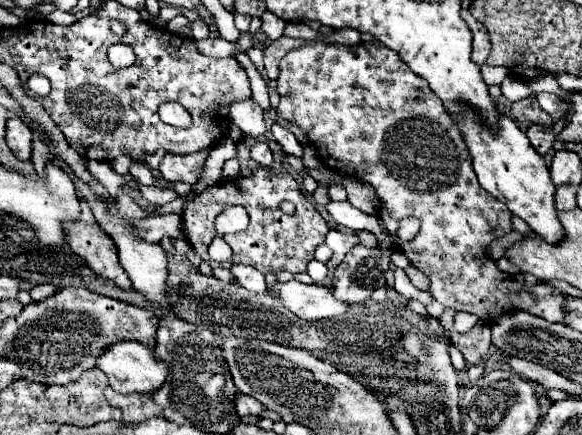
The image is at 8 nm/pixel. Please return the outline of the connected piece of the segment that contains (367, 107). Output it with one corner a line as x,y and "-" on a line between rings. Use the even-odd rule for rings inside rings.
311,42
287,52
279,70
277,92
281,94
281,102
277,106
277,116
303,130
317,148
323,166
371,184
381,200
379,218
389,232
397,230
401,218
415,216
421,220
419,234
405,242
401,250
409,262
431,280
429,292
437,302
453,310
471,312
483,322
491,322
511,308
527,310
549,322
563,322
561,308
565,294
547,284
525,288
515,276
501,272
485,254
489,242
511,232
511,212
479,186
457,124
445,112
441,98
431,92
427,80
411,72
397,52
381,42
361,42
357,46

